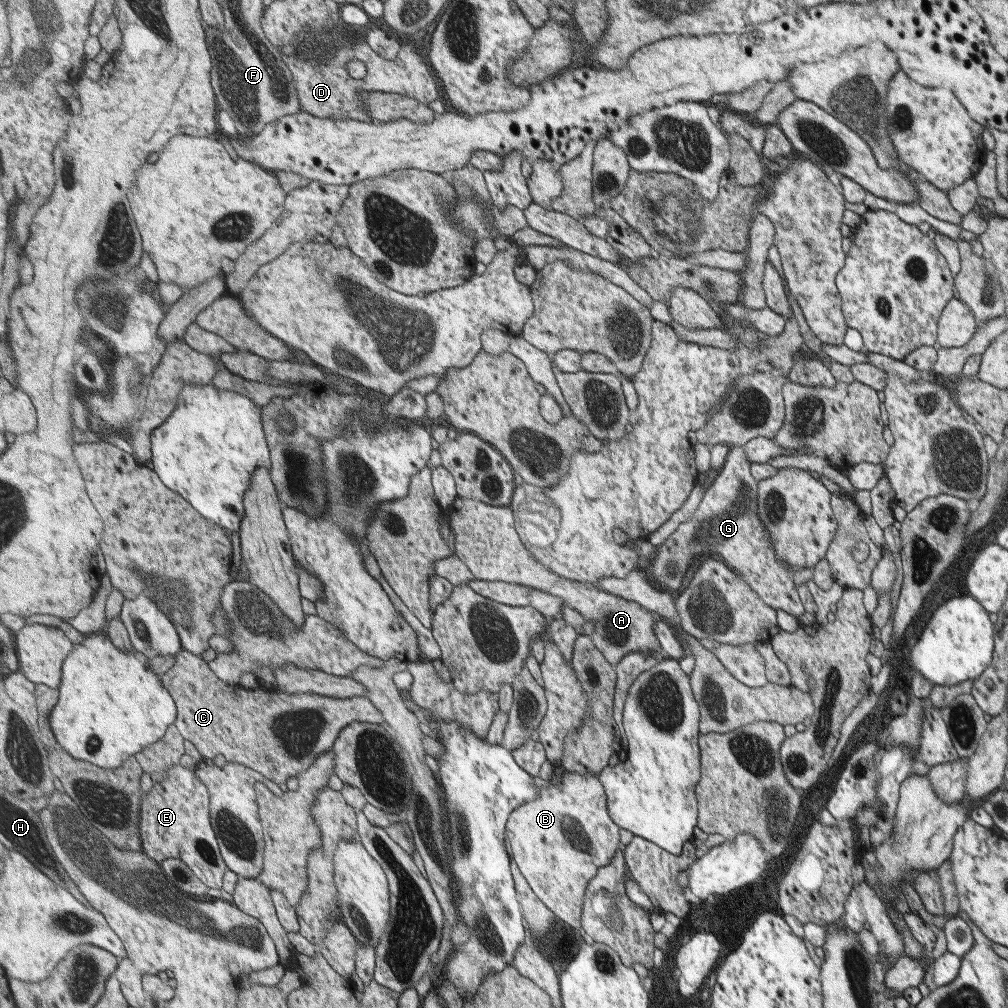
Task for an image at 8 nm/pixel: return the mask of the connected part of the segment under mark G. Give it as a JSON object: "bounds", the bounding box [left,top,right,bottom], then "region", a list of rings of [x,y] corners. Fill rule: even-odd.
{"bounds":[645,446,804,617],"region":[[[741,446],[728,447],[717,477],[712,483],[704,485],[702,499],[699,501],[697,509],[693,512],[692,518],[679,524],[677,529],[670,535],[669,540],[657,546],[655,557],[649,561],[645,569],[649,577],[656,580],[656,584],[659,584],[663,591],[676,593],[680,585],[683,584],[683,577],[687,576],[687,572],[691,572],[691,564],[695,564],[695,556],[699,556],[700,553],[717,553],[723,558],[725,566],[736,572],[742,582],[745,582],[753,592],[760,596],[764,604],[767,604],[775,611],[781,610],[793,617],[801,616],[804,609],[792,582],[794,571],[791,570],[789,564],[779,561],[770,533],[765,532],[762,519],[758,515],[756,488],[759,481],[750,475],[750,462]]]}

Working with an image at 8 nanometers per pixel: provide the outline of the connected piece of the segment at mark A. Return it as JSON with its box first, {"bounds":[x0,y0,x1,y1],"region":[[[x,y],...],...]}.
{"bounds":[446,496,668,665],"region":[[[459,496],[447,508],[446,518],[454,533],[452,546],[476,579],[522,585],[564,598],[565,605],[581,612],[593,624],[595,633],[591,638],[611,664],[616,665],[634,652],[649,653],[660,659],[668,658],[654,635],[654,624],[659,619],[658,616],[632,600],[597,588],[596,584],[565,579],[547,570],[531,556],[531,552],[521,542],[510,507],[485,504],[477,499]]]}

